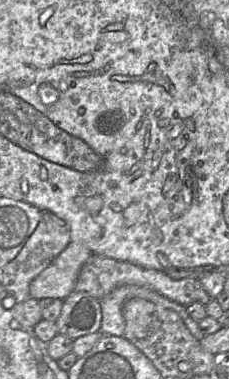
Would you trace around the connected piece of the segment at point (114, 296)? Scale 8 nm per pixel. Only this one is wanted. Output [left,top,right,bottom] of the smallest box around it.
[99,285,205,341]

